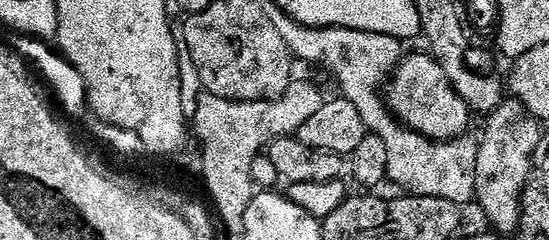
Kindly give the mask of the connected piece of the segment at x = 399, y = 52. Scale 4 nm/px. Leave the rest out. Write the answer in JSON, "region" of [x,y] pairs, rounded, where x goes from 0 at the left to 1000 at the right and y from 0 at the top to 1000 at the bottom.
{"region":[[[636,117],[545,121],[546,167],[536,183],[541,254],[585,267],[607,300],[627,346],[625,413],[636,417],[659,475],[668,546],[703,592],[709,642],[707,750],[721,763],[729,792],[754,817],[805,825],[840,858],[869,829],[869,717],[874,604],[867,583],[840,575],[821,592],[783,583],[765,550],[729,513],[714,479],[696,371],[738,246],[738,188],[703,142],[674,142]]]}

